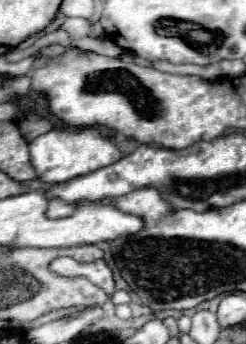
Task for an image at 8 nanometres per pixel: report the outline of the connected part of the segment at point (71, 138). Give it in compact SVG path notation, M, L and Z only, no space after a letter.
M81 128L77 132L73 130L51 130L47 134L37 136L29 144L31 162L43 182L67 182L77 176L91 174L99 168L105 168L117 160L123 158L121 150L105 136L101 136L93 128Z

